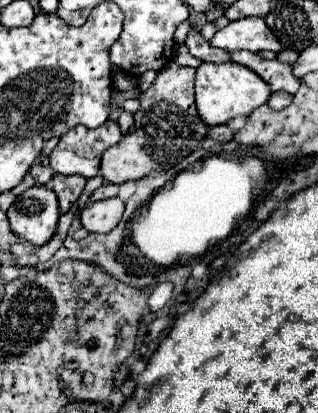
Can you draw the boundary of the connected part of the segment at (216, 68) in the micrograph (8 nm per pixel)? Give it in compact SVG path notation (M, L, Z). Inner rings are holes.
M202 62L196 72L196 108L200 118L208 126L226 124L230 118L236 116L250 116L258 106L262 106L270 98L270 92L270 86L258 74L236 62Z

